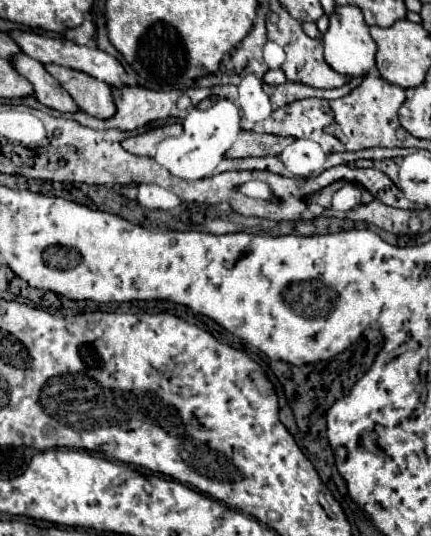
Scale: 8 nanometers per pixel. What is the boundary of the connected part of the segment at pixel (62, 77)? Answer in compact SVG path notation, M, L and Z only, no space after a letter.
M50 63L44 67L70 93L70 97L82 111L100 119L108 119L114 115L116 107L112 101L112 89L104 81L98 81L88 73L68 69L62 65Z

